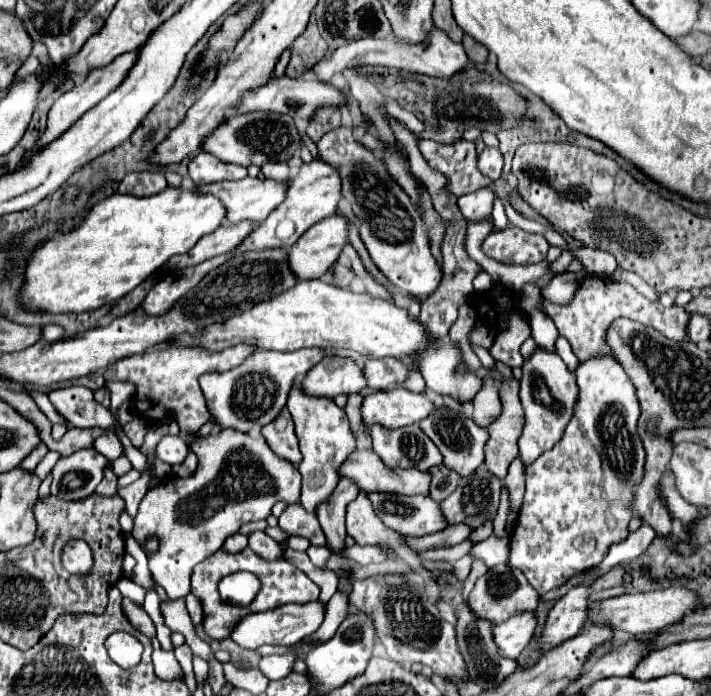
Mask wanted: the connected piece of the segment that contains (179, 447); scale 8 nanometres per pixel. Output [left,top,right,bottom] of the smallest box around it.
[157,435,189,465]

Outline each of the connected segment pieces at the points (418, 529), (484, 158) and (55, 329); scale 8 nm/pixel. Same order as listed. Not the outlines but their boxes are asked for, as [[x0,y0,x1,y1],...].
[[369,493,447,535],[477,147,503,177],[41,325,63,343]]

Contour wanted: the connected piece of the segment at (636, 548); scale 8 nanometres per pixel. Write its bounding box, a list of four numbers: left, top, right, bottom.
[594,525,655,576]

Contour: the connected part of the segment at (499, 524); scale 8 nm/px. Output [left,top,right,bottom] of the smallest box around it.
[493,487,510,537]

